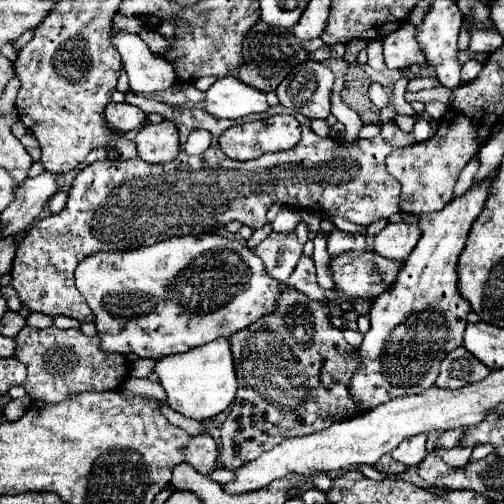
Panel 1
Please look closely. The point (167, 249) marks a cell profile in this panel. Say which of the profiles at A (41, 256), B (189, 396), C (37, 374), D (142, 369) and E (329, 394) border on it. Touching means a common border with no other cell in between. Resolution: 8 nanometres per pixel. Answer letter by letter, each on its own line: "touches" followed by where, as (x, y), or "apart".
A: touches (122, 251)
B: touches (193, 347)
C: touches (106, 350)
D: touches (148, 358)
E: touches (259, 318)

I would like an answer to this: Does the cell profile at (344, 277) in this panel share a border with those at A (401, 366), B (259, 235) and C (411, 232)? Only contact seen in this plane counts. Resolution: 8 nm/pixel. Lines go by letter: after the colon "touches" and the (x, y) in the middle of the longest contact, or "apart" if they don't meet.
A: touches (392, 286)
B: apart
C: touches (387, 257)

